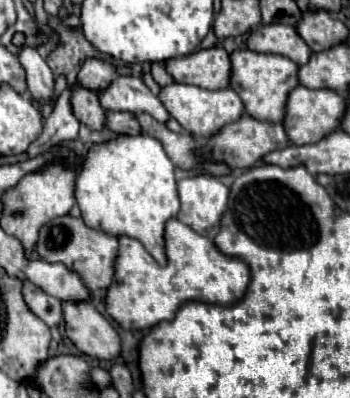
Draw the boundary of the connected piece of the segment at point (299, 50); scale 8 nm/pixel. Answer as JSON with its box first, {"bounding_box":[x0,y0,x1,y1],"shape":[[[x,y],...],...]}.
{"bounding_box":[248,24,312,66],"shape":[[[272,24],[272,26],[258,28],[256,32],[250,34],[248,48],[252,48],[252,52],[282,54],[286,58],[292,58],[300,66],[306,64],[312,56],[312,50],[298,36],[296,28],[284,26],[284,24]]]}

